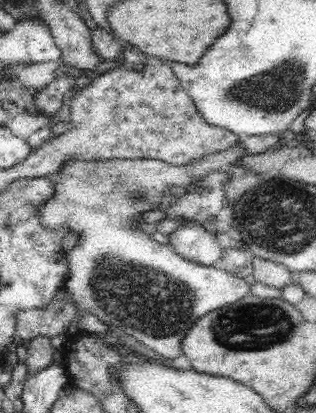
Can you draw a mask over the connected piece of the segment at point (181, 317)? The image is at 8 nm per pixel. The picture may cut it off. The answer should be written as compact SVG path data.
M233 146L226 151L220 153L213 153L207 155L206 157L191 161L189 164L181 166L173 166L165 161L152 160L146 158L134 158L134 159L118 159L118 160L68 160L61 165L61 168L58 169L58 172L52 176L54 183L54 195L50 197L50 200L44 203L44 207L41 208L40 220L44 222L46 226L49 226L50 229L60 229L62 226L65 226L66 229L69 229L70 232L74 233L77 236L76 248L76 273L68 273L68 279L64 286L68 289L68 294L72 295L74 299L73 303L77 306L77 309L88 309L92 311L100 321L104 321L106 324L116 325L132 335L136 341L150 347L152 351L156 351L158 355L166 357L166 359L176 359L179 355L182 355L181 350L181 341L190 329L191 325L202 317L206 313L213 312L216 309L220 309L225 305L233 304L234 301L241 300L242 297L246 296L250 292L250 285L244 281L243 278L233 277L226 270L220 268L217 265L214 266L204 266L200 264L195 264L194 262L188 261L183 257L180 257L174 249L169 245L160 244L158 241L154 240L152 236L142 232L139 228L140 223L144 223L142 214L147 211L154 211L159 208L159 205L163 203L166 199L169 199L172 196L170 188L172 186L176 187L186 187L190 185L190 182L193 182L195 179L202 177L205 173L210 173L211 171L228 171L230 163L236 161L240 157L244 156L244 152L239 149L239 147Z

